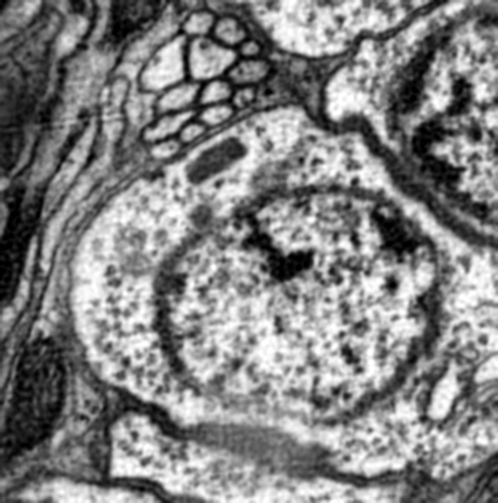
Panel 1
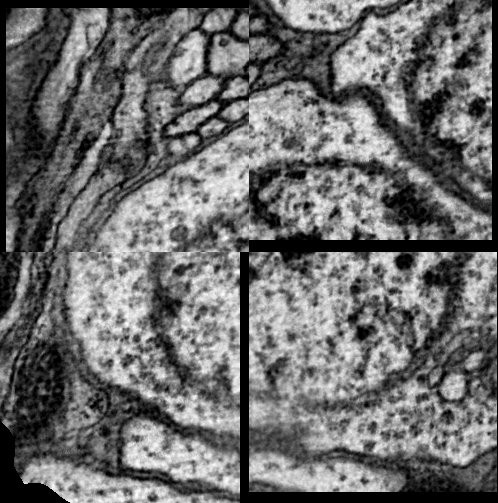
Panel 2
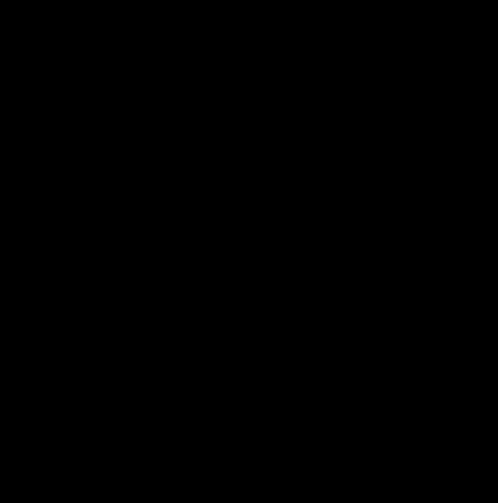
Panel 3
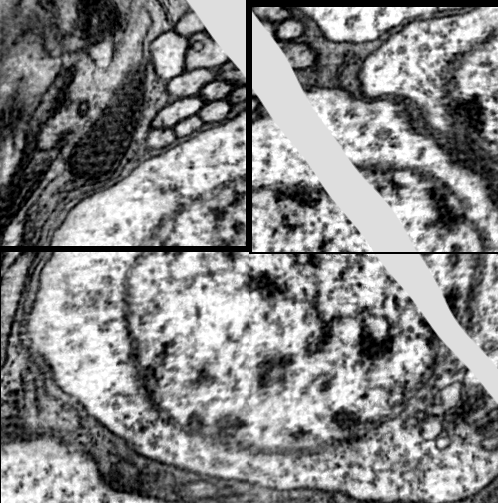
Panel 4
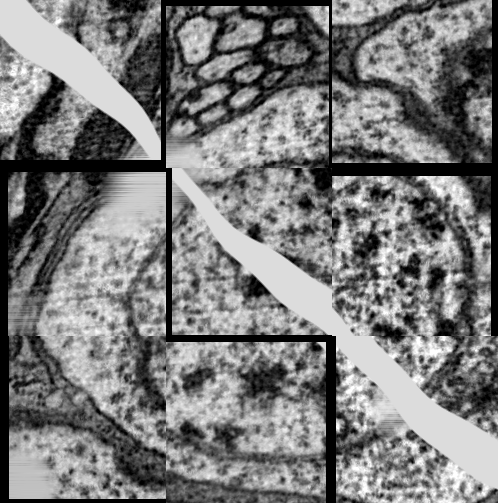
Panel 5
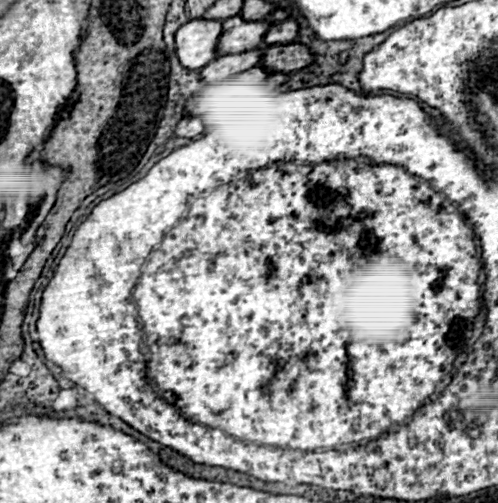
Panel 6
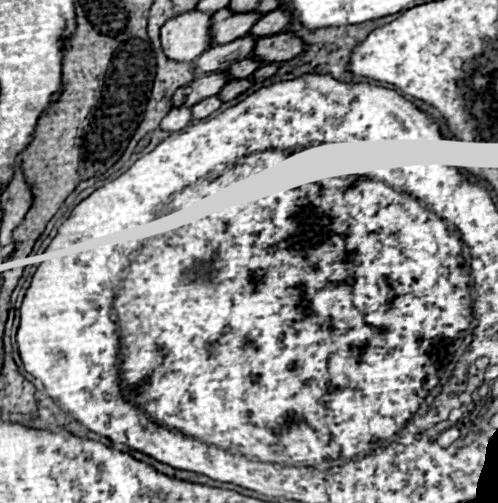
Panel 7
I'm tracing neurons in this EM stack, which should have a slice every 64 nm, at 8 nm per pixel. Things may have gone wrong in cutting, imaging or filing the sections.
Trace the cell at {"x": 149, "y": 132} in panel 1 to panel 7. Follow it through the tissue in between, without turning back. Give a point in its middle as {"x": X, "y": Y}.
{"x": 194, "y": 93}

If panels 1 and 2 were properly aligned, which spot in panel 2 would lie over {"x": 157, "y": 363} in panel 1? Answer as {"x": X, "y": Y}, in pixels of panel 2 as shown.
{"x": 162, "y": 356}

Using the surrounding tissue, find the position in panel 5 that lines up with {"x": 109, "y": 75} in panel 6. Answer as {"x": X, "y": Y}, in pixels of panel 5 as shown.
{"x": 113, "y": 47}

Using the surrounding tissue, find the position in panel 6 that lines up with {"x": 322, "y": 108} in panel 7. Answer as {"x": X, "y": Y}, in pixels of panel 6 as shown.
{"x": 342, "y": 116}

